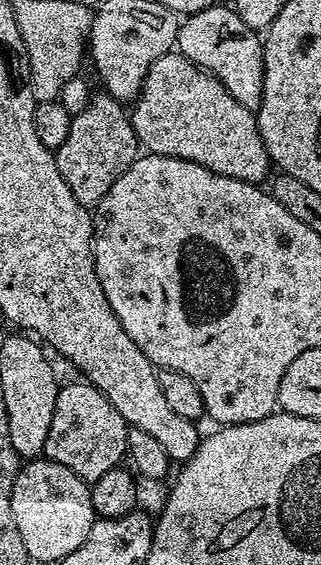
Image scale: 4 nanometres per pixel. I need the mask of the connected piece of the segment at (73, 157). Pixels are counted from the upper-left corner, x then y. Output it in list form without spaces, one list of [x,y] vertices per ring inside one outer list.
[[[94,93],[83,112],[74,114],[71,120],[71,132],[67,132],[67,140],[55,152],[57,167],[67,180],[67,188],[87,208],[96,207],[98,202],[111,192],[111,184],[131,168],[131,164],[139,157],[139,143],[130,115],[126,107],[110,94]]]

